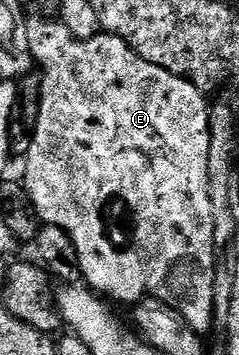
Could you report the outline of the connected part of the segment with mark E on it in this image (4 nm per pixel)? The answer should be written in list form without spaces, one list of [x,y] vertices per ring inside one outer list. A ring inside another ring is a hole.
[[[32,18],[26,23],[26,38],[30,42],[35,67],[44,71],[44,77],[40,80],[40,109],[36,112],[32,141],[23,157],[25,160],[22,183],[24,189],[28,191],[28,196],[34,202],[41,221],[66,230],[78,254],[83,283],[91,291],[109,301],[117,300],[118,303],[129,304],[129,306],[135,306],[148,297],[158,299],[183,316],[193,331],[199,334],[205,334],[208,331],[211,333],[215,322],[214,280],[217,261],[213,211],[210,202],[210,178],[207,174],[211,140],[210,122],[208,121],[209,97],[199,92],[189,80],[170,74],[162,66],[154,66],[146,62],[146,58],[139,56],[125,40],[111,34],[101,34],[89,40],[76,40],[59,19]]]

